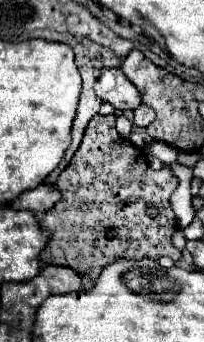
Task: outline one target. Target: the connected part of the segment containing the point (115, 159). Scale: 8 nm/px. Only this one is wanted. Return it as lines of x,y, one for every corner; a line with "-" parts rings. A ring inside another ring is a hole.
95,115
91,121
89,121
89,127
85,129
85,135
83,135
83,141
81,141
81,147
75,151
75,155
73,155
73,159
69,161
69,165
61,171
61,175
59,175
59,179
57,179
57,189
59,189
59,193
63,195
63,199
61,199
61,203
57,205
59,209
63,207
63,209
69,209
69,207
73,207
75,211
71,211
65,219
61,217
61,215
57,215
57,209
55,209
55,215
53,215
53,211
47,211
43,217
41,217
41,229
45,231
45,233
49,233
49,241
47,241
47,247
41,251
41,255
39,255
39,263
41,265
47,265
47,263
51,263
51,265
63,265
63,267
71,267
73,271
77,271
79,273
79,277
81,277
81,285
85,287
85,289
91,289
93,287
93,283
95,283
95,279
99,277
99,273
101,273
101,269
107,265
107,263
113,263
115,259
121,259
121,257
125,257
125,259
143,259
143,257
149,257
149,259
161,259
163,255
167,255
167,257
171,257
173,261
179,261
181,259
181,251
179,249
175,249
173,247
173,243
171,243
171,237
173,237
173,233
179,229
179,225
177,225
177,217
175,217
175,213
173,213
173,209
171,209
171,195
173,195
173,191
177,189
177,185
179,185
179,179
171,173
171,169
169,167
163,167
161,171
153,171
149,165
137,165
137,157
141,155
141,149
137,149
137,147
133,147
127,139
121,139
121,135
115,131
115,115
107,115
107,117
103,117
103,115
-
147,207
155,207
157,211
159,211
159,215
157,217
149,217
147,215

